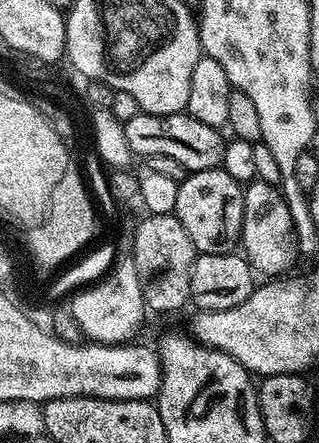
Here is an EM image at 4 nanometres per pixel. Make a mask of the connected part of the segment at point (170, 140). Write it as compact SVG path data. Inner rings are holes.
M140 112L124 125L124 129L133 156L168 157L190 173L219 166L224 158L226 141L222 139L222 133L215 127L203 125L187 113L150 115Z

